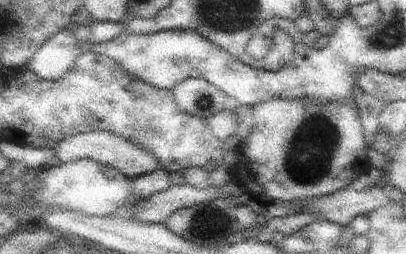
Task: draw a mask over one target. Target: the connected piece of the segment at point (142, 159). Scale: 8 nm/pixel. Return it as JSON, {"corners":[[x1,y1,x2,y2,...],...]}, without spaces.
{"corners":[[91,130,90,132,78,133,69,138,65,138,63,142,57,144,56,157,62,163,69,163,75,160,81,160,83,158,95,160,101,162,105,166,111,166,115,168,117,172,121,172,123,176,127,178,136,178,147,175,148,173,155,172,157,169,161,169,159,166,159,158,155,158,155,154,151,154,149,150,145,150,143,146,137,146,135,142,114,134,108,131]]}

